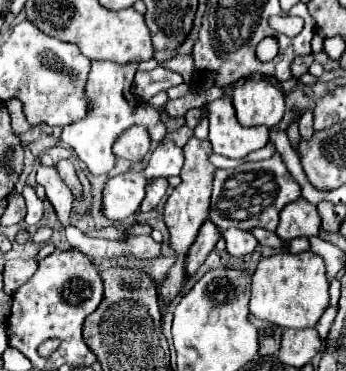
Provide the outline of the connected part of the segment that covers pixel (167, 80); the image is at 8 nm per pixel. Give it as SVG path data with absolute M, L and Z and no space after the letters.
M156 66L152 72L136 72L134 76L134 86L132 92L136 98L140 98L142 102L150 100L154 94L164 92L172 86L182 84L184 78L178 72L172 72L164 66Z

